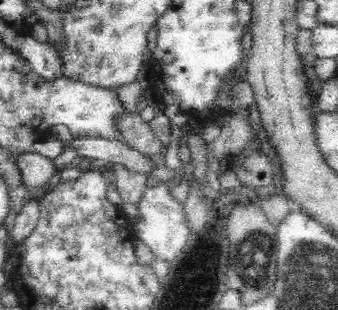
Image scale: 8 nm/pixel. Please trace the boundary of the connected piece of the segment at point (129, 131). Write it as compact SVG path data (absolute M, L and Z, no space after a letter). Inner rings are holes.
M130 113L120 123L120 130L124 134L124 141L135 150L140 150L144 155L154 156L159 153L162 145L152 126L144 122L140 115Z

